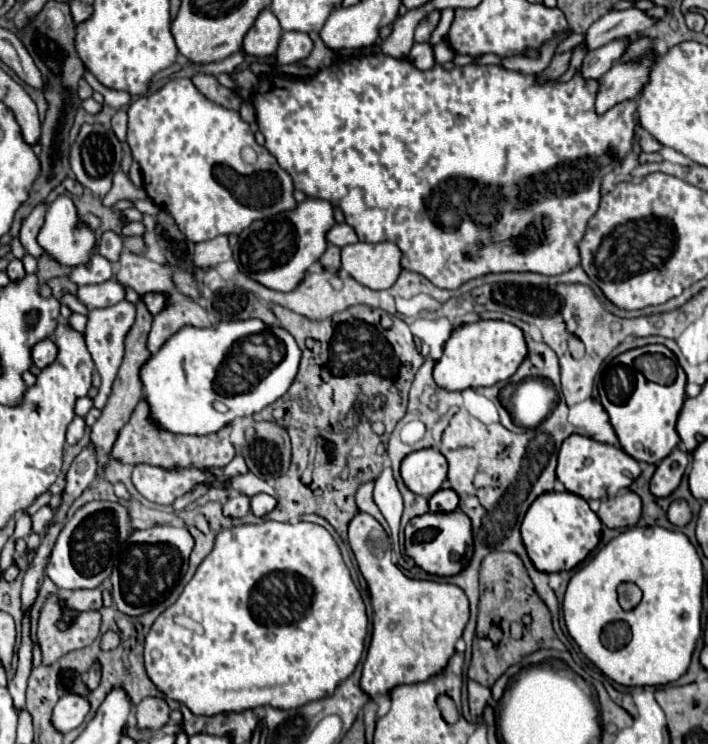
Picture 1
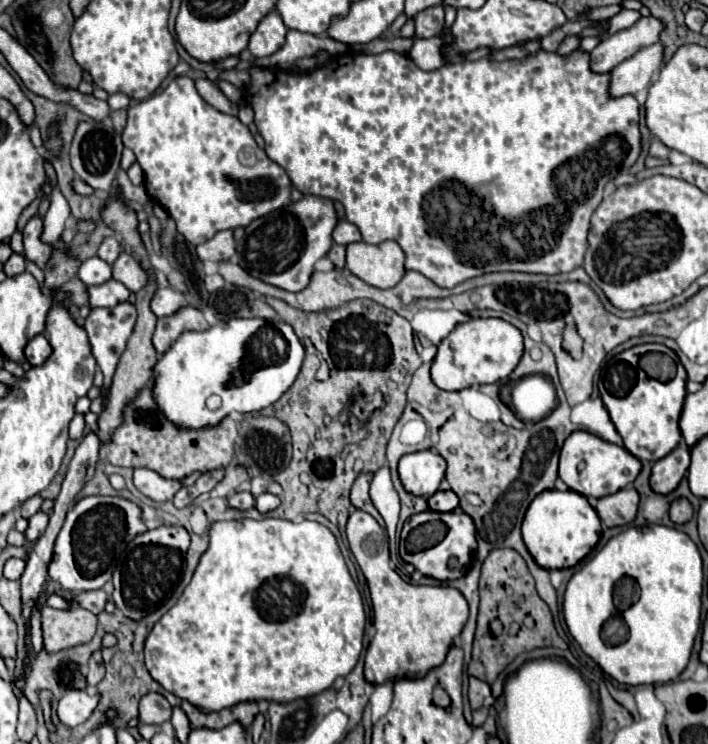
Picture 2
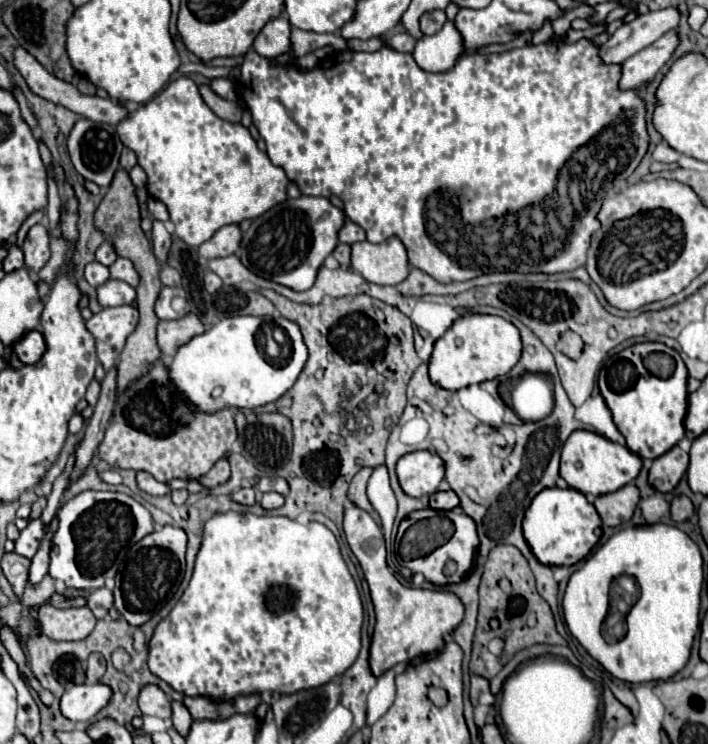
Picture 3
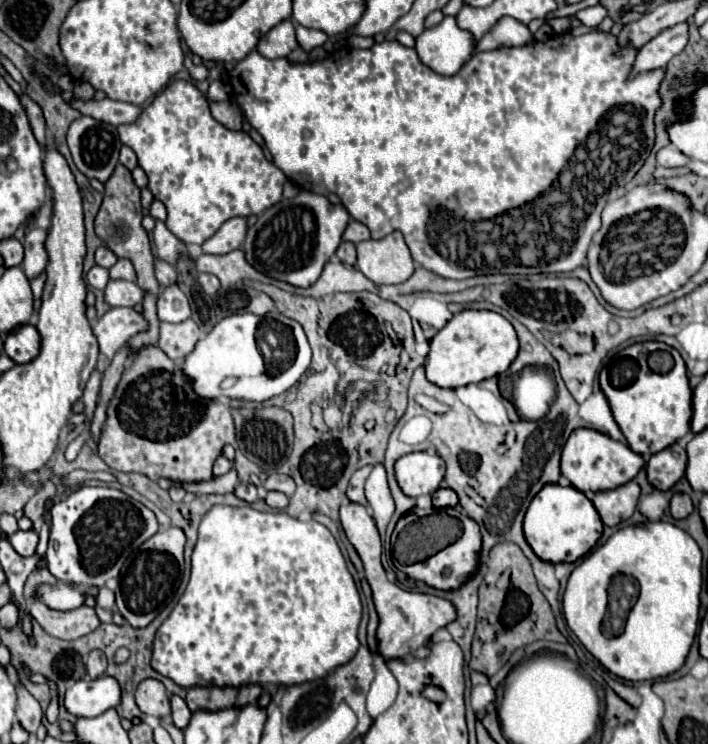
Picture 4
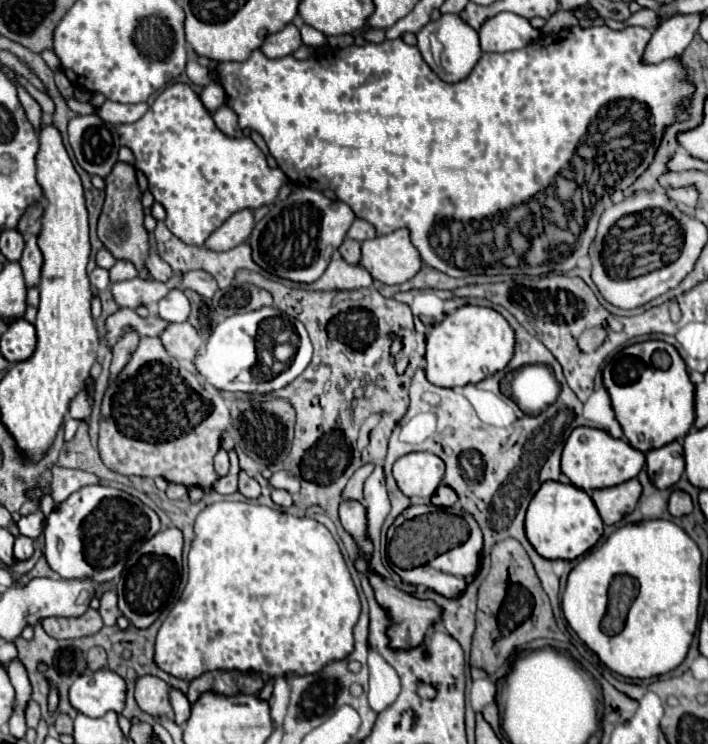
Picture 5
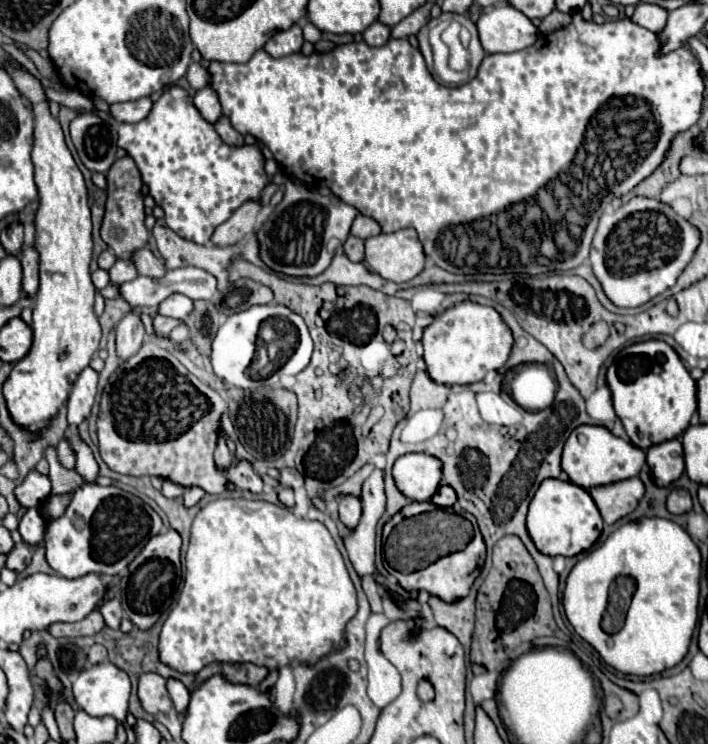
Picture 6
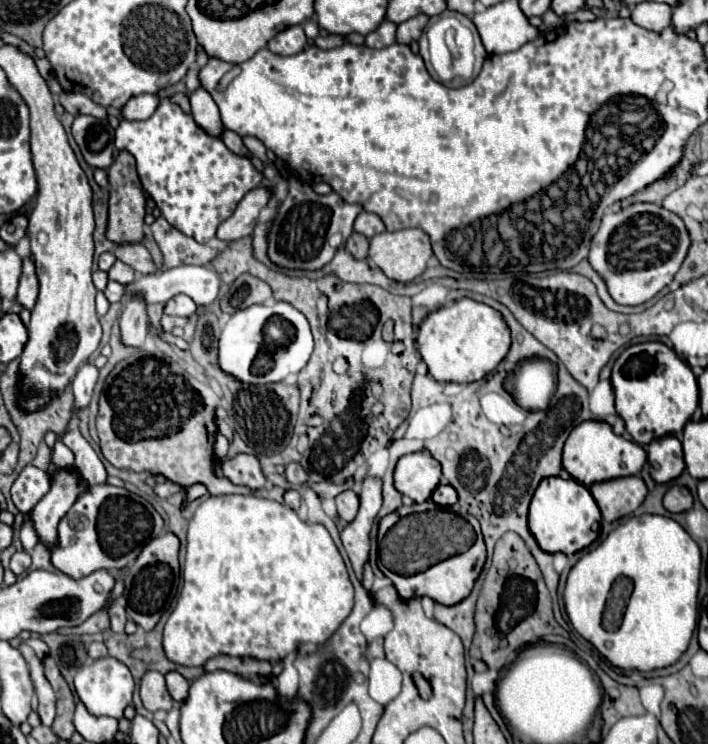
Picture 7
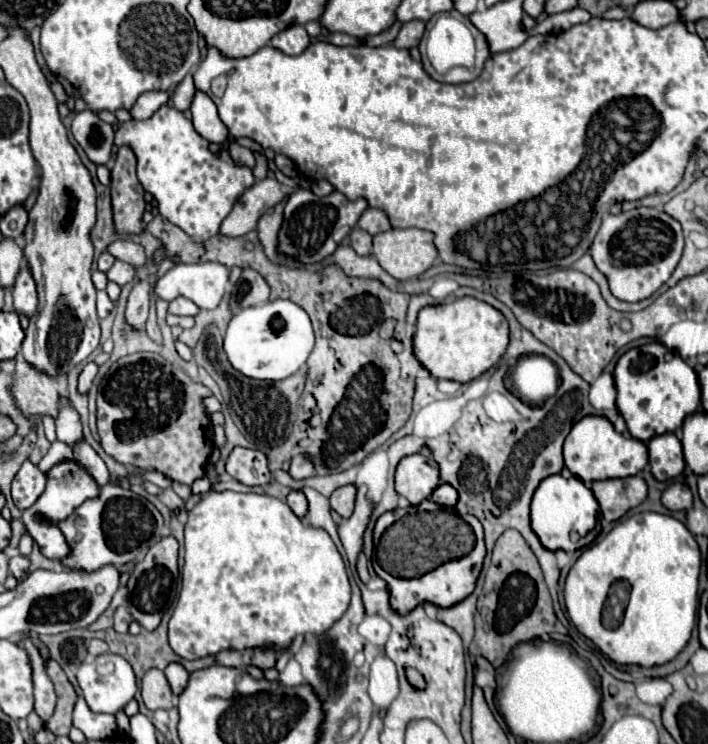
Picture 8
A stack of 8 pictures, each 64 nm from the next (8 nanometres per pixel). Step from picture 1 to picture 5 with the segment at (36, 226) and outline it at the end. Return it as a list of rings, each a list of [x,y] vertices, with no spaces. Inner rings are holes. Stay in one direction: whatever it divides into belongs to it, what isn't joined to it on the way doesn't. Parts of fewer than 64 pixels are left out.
[[[28,236],[24,254],[20,258],[20,266],[28,286],[36,286],[40,282],[42,262],[44,262],[44,256],[42,256],[42,250],[38,248],[38,236]]]

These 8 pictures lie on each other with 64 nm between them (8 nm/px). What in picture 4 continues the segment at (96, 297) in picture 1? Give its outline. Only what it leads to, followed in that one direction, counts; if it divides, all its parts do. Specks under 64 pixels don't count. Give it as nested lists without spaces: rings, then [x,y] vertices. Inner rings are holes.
[[[110,280],[104,288],[104,302],[110,306],[134,306],[142,300],[138,284],[128,280]]]

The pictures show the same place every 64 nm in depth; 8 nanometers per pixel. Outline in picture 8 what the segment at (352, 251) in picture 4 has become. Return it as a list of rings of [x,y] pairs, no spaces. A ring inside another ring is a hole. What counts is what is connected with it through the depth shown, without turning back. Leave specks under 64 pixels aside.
[[[354,228],[350,232],[348,244],[354,248],[354,252],[358,256],[368,256],[370,254],[370,248],[372,248],[372,236],[368,236],[368,232],[364,232],[360,228]]]

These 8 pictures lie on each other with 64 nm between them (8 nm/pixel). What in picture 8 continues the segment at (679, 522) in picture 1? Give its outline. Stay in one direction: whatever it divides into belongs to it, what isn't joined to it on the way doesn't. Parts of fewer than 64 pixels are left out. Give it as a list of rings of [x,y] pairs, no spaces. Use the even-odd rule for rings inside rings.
[[[674,482],[672,486],[668,486],[662,494],[662,504],[672,510],[672,512],[678,512],[678,510],[688,510],[692,508],[692,492],[686,484],[680,484],[680,482]]]

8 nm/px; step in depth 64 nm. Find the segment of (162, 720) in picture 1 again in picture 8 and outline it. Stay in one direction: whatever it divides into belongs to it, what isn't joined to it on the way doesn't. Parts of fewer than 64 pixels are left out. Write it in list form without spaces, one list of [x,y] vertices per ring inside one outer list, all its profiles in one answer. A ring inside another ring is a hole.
[[[156,668],[148,670],[144,674],[140,692],[142,692],[142,700],[148,710],[158,710],[158,708],[170,710],[174,706],[174,694],[168,686],[168,680],[166,680],[164,672],[160,672]]]

